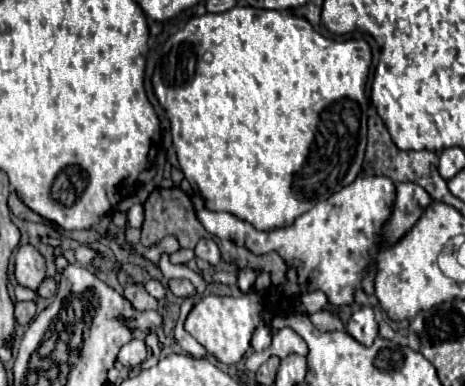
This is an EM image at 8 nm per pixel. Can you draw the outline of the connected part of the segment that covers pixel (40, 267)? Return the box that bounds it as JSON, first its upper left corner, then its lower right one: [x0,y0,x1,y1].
[16,246,46,290]

